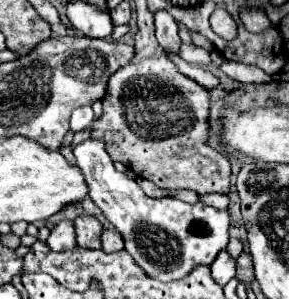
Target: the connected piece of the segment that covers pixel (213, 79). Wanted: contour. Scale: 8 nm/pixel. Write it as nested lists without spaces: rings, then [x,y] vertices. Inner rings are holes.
[[[165,50],[165,54],[167,54],[167,58],[177,66],[177,70],[183,74],[183,76],[187,76],[187,78],[191,78],[191,80],[195,80],[197,84],[201,84],[205,90],[211,90],[211,88],[215,88],[217,84],[219,84],[219,78],[217,76],[213,76],[209,70],[205,70],[205,68],[201,68],[201,66],[193,66],[193,64],[187,64],[185,60],[181,60],[177,54],[169,54],[167,50]]]

